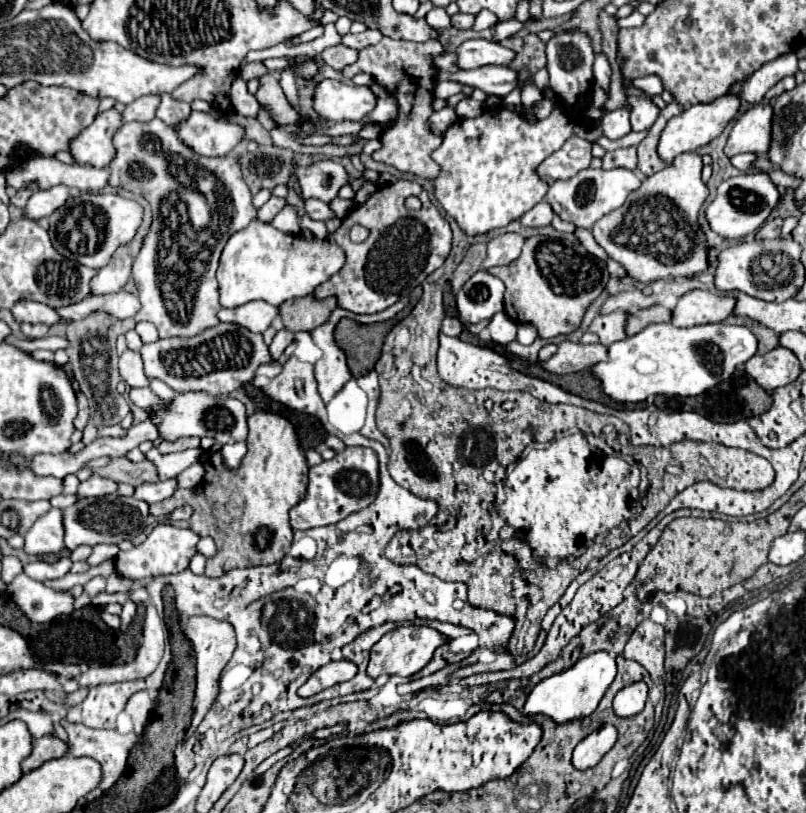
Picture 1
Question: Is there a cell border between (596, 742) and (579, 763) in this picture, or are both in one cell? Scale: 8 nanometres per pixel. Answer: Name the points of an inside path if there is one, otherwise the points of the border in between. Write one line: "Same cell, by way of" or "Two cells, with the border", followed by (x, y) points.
Same cell, by way of (591, 753)

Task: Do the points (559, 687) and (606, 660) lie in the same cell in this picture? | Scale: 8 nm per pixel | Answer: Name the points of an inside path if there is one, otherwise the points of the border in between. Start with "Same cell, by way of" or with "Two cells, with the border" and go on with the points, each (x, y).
Same cell, by way of (582, 672)

